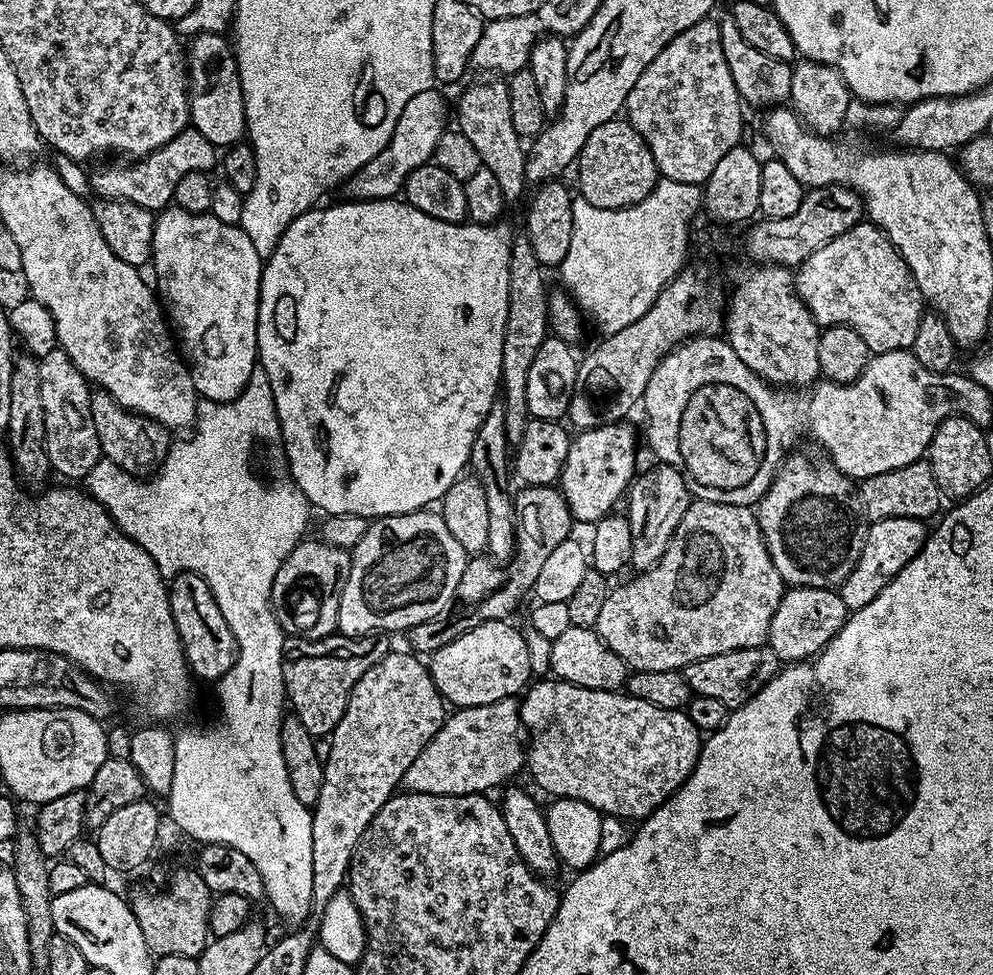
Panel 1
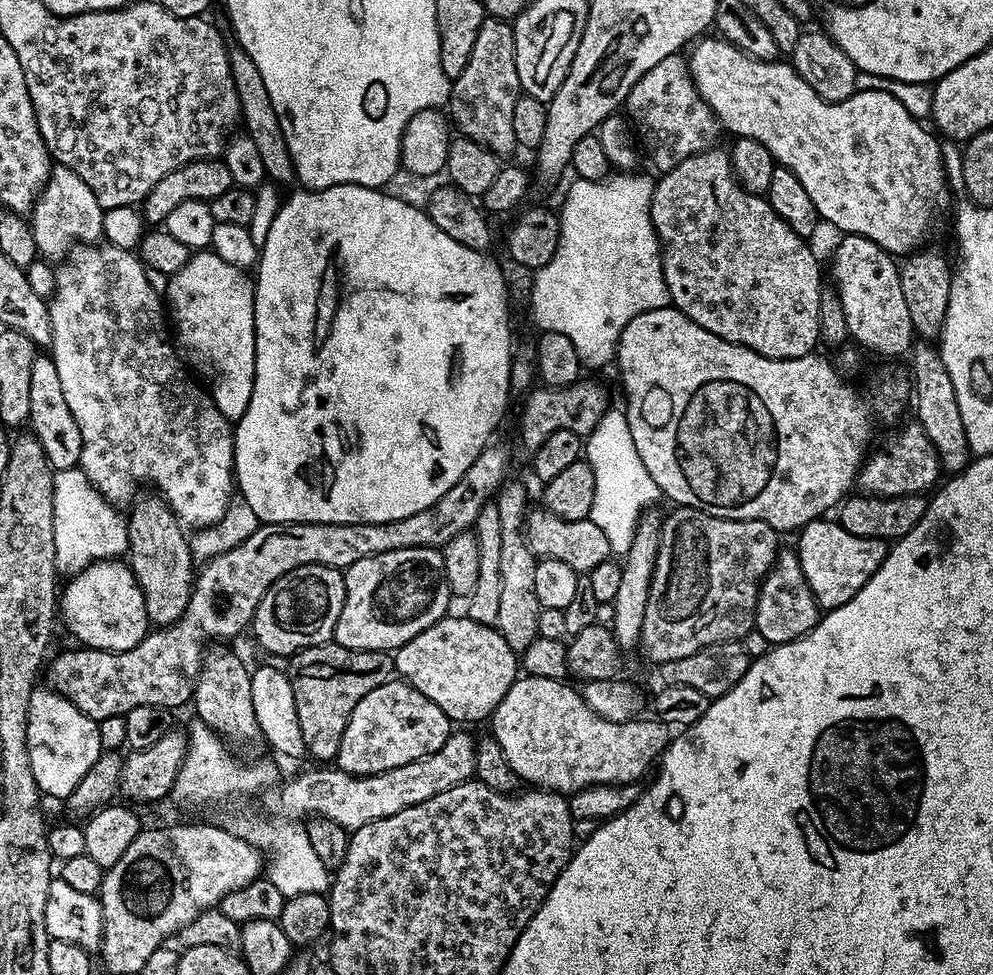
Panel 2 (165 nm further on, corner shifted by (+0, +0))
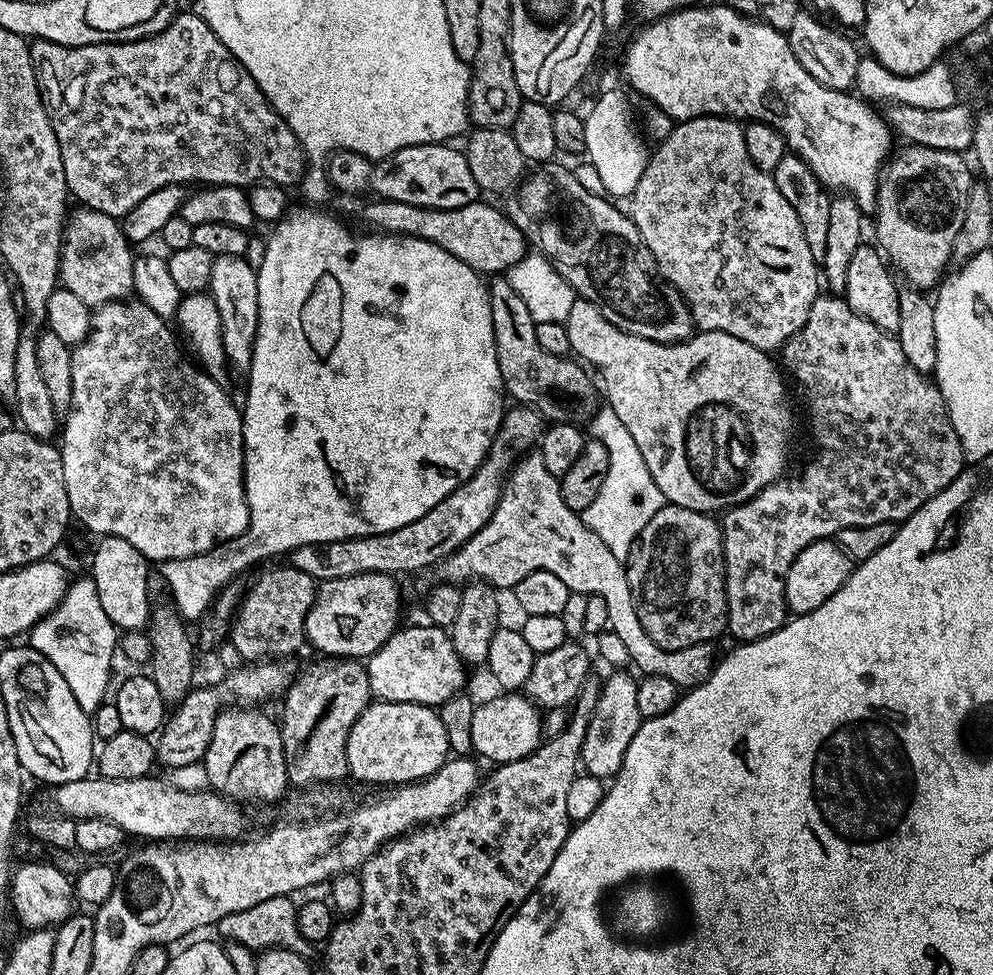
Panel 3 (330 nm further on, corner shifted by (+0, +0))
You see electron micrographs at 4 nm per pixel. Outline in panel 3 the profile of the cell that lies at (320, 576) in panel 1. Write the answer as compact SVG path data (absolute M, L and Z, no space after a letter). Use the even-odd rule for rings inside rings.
M291 566L272 568L264 572L252 584L252 589L241 599L239 608L230 625L230 643L237 648L245 661L260 662L265 658L292 658L300 647L305 647L306 614L310 614L310 606L316 600L318 582L310 574Z

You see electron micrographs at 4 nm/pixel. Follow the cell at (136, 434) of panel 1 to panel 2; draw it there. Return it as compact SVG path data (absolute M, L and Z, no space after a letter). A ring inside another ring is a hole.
M137 495L131 503L126 560L142 590L149 621L156 626L167 626L182 618L190 602L194 583L192 544L189 537L188 540L184 537L185 529L173 515L172 507L164 501L163 496L151 495Z

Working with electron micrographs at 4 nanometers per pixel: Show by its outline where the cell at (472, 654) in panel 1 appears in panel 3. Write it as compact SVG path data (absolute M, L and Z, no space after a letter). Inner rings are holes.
M427 622L413 628L401 627L376 653L367 657L366 667L376 700L439 706L465 691L466 665L454 650L451 635Z

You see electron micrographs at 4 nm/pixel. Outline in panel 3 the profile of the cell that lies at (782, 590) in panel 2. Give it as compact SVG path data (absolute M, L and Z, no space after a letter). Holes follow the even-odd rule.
M821 294L817 296L814 306L810 306L810 314L806 318L806 322L802 326L802 330L798 330L798 334L791 336L784 344L782 355L784 355L785 365L783 364L783 367L786 369L786 372L786 367L788 367L789 373L787 372L787 375L790 377L790 380L790 375L792 375L793 382L800 387L800 392L804 395L804 404L808 407L808 428L812 431L812 440L816 443L816 448L820 451L820 453L818 453L817 456L814 457L813 460L810 461L809 464L806 465L805 468L793 478L793 480L788 480L789 478L776 480L770 486L763 488L757 496L750 498L747 502L745 502L745 504L735 504L733 508L727 509L727 511L723 513L722 523L720 524L720 533L724 535L724 585L726 586L726 602L728 603L728 627L726 632L729 637L732 635L734 638L733 641L736 642L747 642L749 640L757 640L758 638L766 638L770 634L777 632L777 630L779 630L784 624L788 623L790 613L788 611L788 604L784 601L784 579L790 570L790 566L794 562L794 558L798 558L798 554L802 550L806 550L806 546L810 546L819 540L827 540L835 537L836 532L838 530L846 530L846 526L858 526L862 522L871 522L873 524L877 524L878 522L890 522L891 524L896 524L897 522L908 520L918 509L920 509L922 505L924 505L925 502L927 502L930 498L934 498L934 494L938 494L946 486L950 486L950 482L954 482L954 478L958 478L958 474L964 471L966 467L966 457L964 455L964 451L962 450L962 442L958 442L958 434L954 434L954 426L950 422L950 414L946 410L946 402L942 398L940 387L929 379L925 373L914 370L914 366L910 366L910 361L906 359L906 354L902 354L902 346L898 343L893 333L884 332L878 326L874 326L874 322L870 322L866 318L859 316L859 314L856 313L850 305L848 305L847 300L841 298L839 295Z

